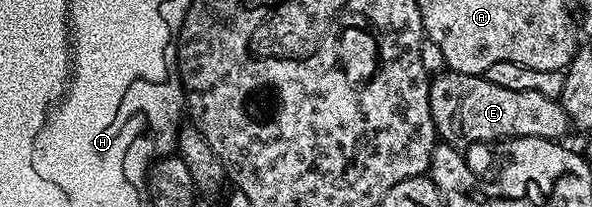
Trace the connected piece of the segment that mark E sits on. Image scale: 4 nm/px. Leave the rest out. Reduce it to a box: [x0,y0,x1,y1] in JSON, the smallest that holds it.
[457,76,567,142]

